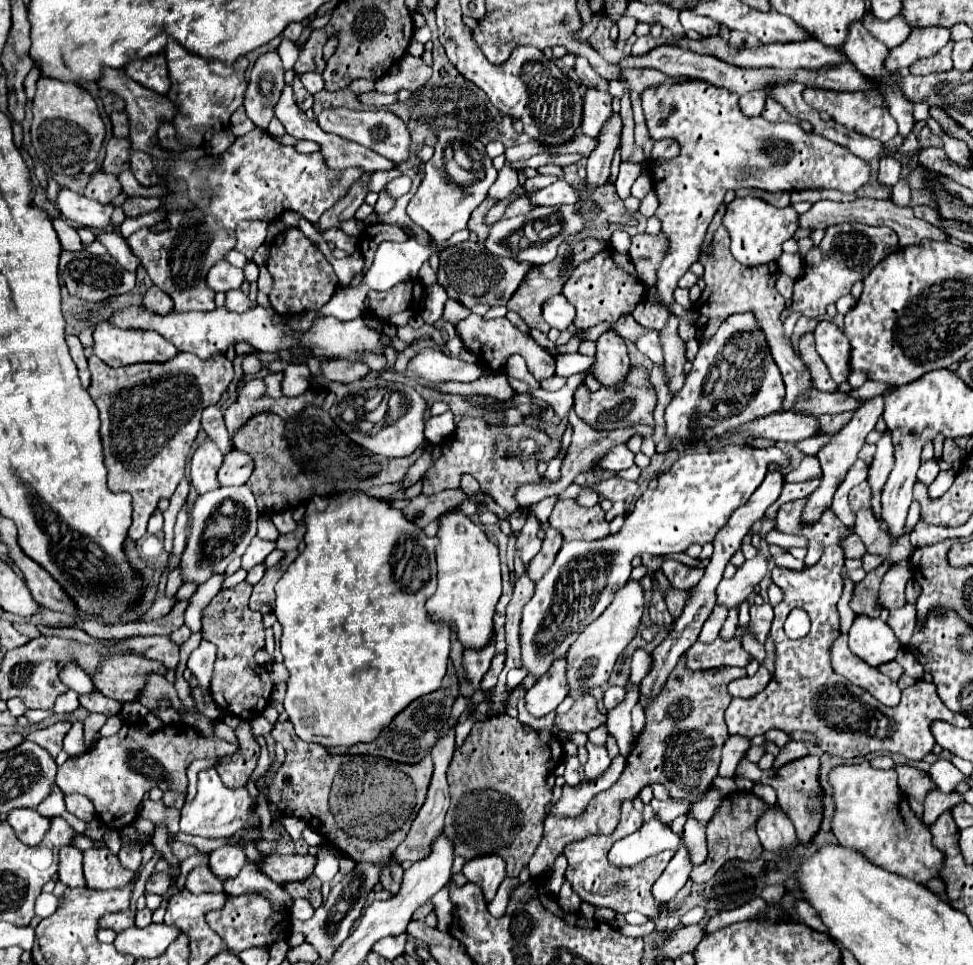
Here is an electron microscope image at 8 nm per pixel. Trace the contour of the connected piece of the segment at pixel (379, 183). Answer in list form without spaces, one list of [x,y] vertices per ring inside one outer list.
[[[393,170],[393,172],[373,172],[373,176],[369,178],[369,192],[381,190],[385,184],[389,184],[397,176],[401,176],[399,170]]]

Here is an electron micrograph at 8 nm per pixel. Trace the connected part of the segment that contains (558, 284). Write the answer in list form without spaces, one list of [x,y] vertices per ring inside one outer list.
[[[595,238],[563,242],[563,244],[559,246],[559,252],[557,252],[557,256],[553,258],[553,262],[543,264],[543,266],[537,266],[535,270],[531,270],[531,272],[525,276],[525,282],[517,288],[517,294],[513,294],[513,298],[507,302],[507,308],[511,308],[513,312],[517,312],[517,314],[525,320],[525,324],[527,324],[529,328],[537,328],[537,330],[541,330],[541,332],[547,334],[547,332],[549,332],[549,326],[547,326],[547,322],[545,322],[543,316],[541,316],[541,304],[543,304],[549,296],[559,294],[561,288],[563,288],[563,284],[565,284],[565,278],[569,278],[569,274],[571,274],[581,262],[587,262],[593,254],[601,252],[603,248],[605,248],[605,242],[595,240]]]

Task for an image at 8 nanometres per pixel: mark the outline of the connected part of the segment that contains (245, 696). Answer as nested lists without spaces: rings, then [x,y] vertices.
[[[241,582],[233,590],[219,592],[203,612],[203,638],[217,646],[211,696],[221,712],[235,714],[241,720],[257,718],[265,708],[265,704],[259,702],[267,702],[273,690],[269,672],[253,658],[253,654],[263,646],[265,632],[261,624],[261,614],[249,608],[249,596],[251,586],[247,582]]]

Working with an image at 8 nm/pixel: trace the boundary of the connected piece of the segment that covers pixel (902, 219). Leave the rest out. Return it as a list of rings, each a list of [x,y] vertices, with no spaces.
[[[857,198],[853,202],[831,202],[831,200],[819,200],[811,206],[809,212],[799,214],[799,228],[807,230],[825,230],[831,224],[841,224],[841,222],[861,222],[861,224],[871,224],[871,226],[889,226],[897,232],[899,244],[913,246],[919,244],[923,238],[933,240],[933,242],[949,242],[951,236],[945,234],[941,228],[929,224],[927,220],[921,220],[913,214],[911,208],[899,208],[891,200],[871,200],[871,198]]]

